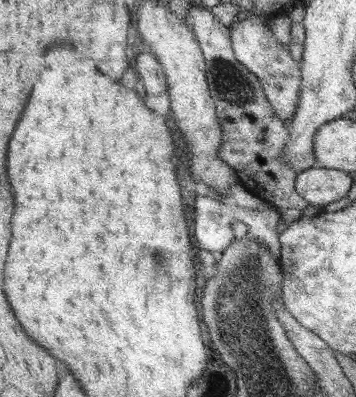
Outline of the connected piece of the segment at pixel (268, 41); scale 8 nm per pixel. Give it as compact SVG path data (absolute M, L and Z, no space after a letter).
M247 17L231 23L230 38L237 61L259 78L263 84L265 97L269 100L276 115L284 120L291 120L297 111L297 97L301 91L300 63L293 59L289 47L283 46L269 30L267 18Z

